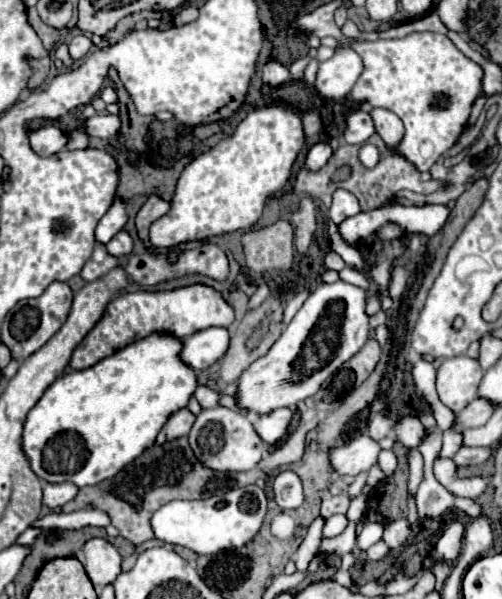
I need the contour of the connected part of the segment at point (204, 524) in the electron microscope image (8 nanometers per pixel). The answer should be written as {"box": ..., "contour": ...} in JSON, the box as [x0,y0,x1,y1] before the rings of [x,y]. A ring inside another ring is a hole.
{"box":[151,485,267,555],"contour":[[[257,485],[227,491],[225,495],[207,497],[201,501],[171,501],[159,507],[151,517],[151,529],[159,541],[181,545],[197,555],[213,555],[223,549],[243,547],[261,527],[267,513],[265,491]]]}

